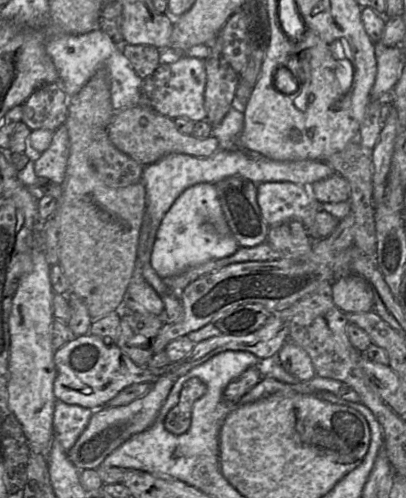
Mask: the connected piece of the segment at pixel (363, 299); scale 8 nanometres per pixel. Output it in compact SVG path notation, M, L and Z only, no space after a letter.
M348 274L332 282L332 300L345 314L368 312L374 308L371 287L355 274Z

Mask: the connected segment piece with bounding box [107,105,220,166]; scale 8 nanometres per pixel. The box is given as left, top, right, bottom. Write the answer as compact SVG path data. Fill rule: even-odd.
M136 105L116 112L108 128L110 141L121 152L141 165L152 164L171 153L187 154L195 157L208 157L220 150L217 138L195 138L185 135L175 126L173 119L158 113L153 108Z

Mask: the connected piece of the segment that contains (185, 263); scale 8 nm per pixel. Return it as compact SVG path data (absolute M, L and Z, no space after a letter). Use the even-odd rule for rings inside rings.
M198 183L183 191L163 217L151 265L161 278L169 278L206 261L229 257L239 248L220 206L216 184Z

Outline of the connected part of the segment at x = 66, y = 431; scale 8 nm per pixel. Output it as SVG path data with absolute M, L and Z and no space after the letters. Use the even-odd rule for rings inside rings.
M57 400L54 406L54 437L69 451L87 427L94 411Z

